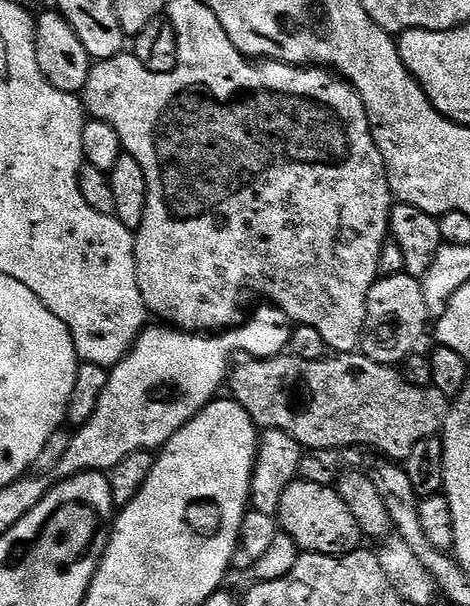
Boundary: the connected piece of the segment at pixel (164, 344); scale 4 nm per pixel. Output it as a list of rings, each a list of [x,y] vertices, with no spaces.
[[[262,305],[254,316],[247,318],[237,327],[221,333],[191,333],[180,331],[170,325],[147,326],[138,336],[129,354],[124,356],[115,367],[109,368],[108,385],[104,385],[100,405],[96,413],[84,426],[77,428],[71,438],[68,453],[60,461],[57,474],[62,477],[84,475],[87,473],[108,473],[124,457],[137,451],[157,452],[165,447],[168,440],[181,427],[188,425],[209,403],[213,403],[218,391],[223,390],[228,379],[228,372],[235,362],[234,355],[243,351],[243,356],[251,359],[275,359],[289,348],[292,338],[292,324],[280,308]]]

